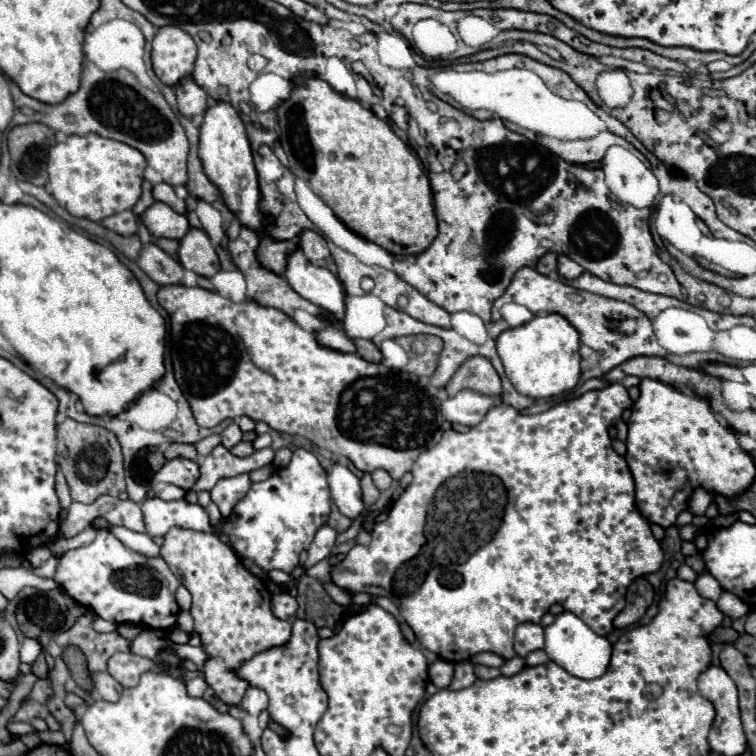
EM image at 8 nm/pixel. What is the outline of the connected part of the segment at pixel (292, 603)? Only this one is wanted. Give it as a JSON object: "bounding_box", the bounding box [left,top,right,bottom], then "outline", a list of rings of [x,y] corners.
{"bounding_box":[272,593,296,621],"outline":[[[276,593],[276,597],[272,597],[272,613],[278,619],[286,619],[286,621],[294,621],[296,615],[296,599],[292,599],[292,595],[288,593]]]}

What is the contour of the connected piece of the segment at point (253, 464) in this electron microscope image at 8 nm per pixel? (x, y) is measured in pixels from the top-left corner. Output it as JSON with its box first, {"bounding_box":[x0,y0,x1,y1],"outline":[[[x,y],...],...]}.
{"bounding_box":[192,445,274,491],"outline":[[[218,445],[212,449],[210,455],[200,457],[200,477],[194,483],[192,491],[210,491],[218,479],[222,477],[234,477],[240,473],[250,473],[254,469],[260,469],[264,465],[270,465],[274,461],[274,449],[260,449],[252,453],[250,457],[236,457],[232,455],[224,445]]]}

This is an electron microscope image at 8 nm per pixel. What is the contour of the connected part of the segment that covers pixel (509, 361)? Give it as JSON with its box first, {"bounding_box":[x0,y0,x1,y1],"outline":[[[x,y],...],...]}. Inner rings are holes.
{"bounding_box":[496,313,580,397],"outline":[[[556,313],[536,315],[532,321],[504,331],[496,339],[496,349],[502,359],[506,377],[518,393],[526,397],[552,397],[576,387],[580,379],[580,339],[578,331]]]}

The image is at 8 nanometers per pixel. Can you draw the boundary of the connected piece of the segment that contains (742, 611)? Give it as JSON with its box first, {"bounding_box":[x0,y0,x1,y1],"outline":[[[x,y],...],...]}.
{"bounding_box":[716,591,748,619],"outline":[[[726,591],[720,595],[720,599],[716,601],[716,605],[718,605],[718,609],[720,609],[724,615],[728,615],[730,619],[738,619],[738,617],[744,617],[744,615],[748,613],[748,607],[746,607],[736,595],[726,593]]]}

